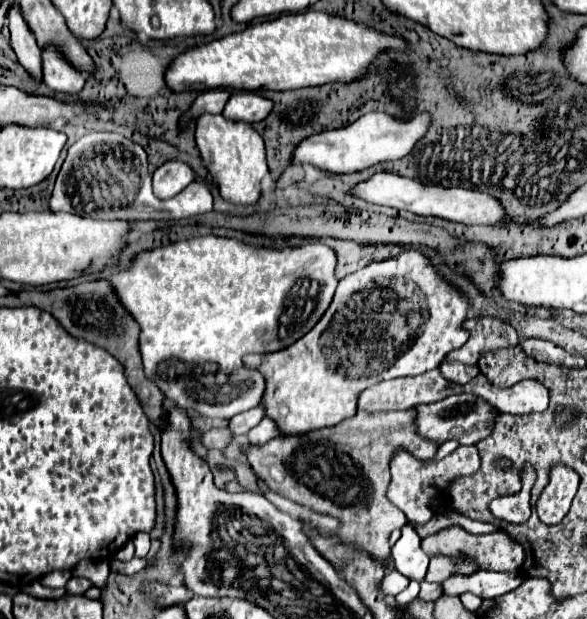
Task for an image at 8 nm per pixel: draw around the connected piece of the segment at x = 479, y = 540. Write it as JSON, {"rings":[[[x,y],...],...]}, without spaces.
{"rings":[[[459,525],[445,527],[439,533],[433,533],[425,539],[421,539],[421,549],[429,557],[433,557],[433,555],[447,555],[447,557],[469,555],[485,571],[517,571],[517,567],[525,560],[524,549],[521,549],[521,545],[517,545],[515,541],[511,541],[507,537],[507,533],[493,531],[493,533],[487,533],[487,535],[473,535],[473,533],[467,533]]]}

